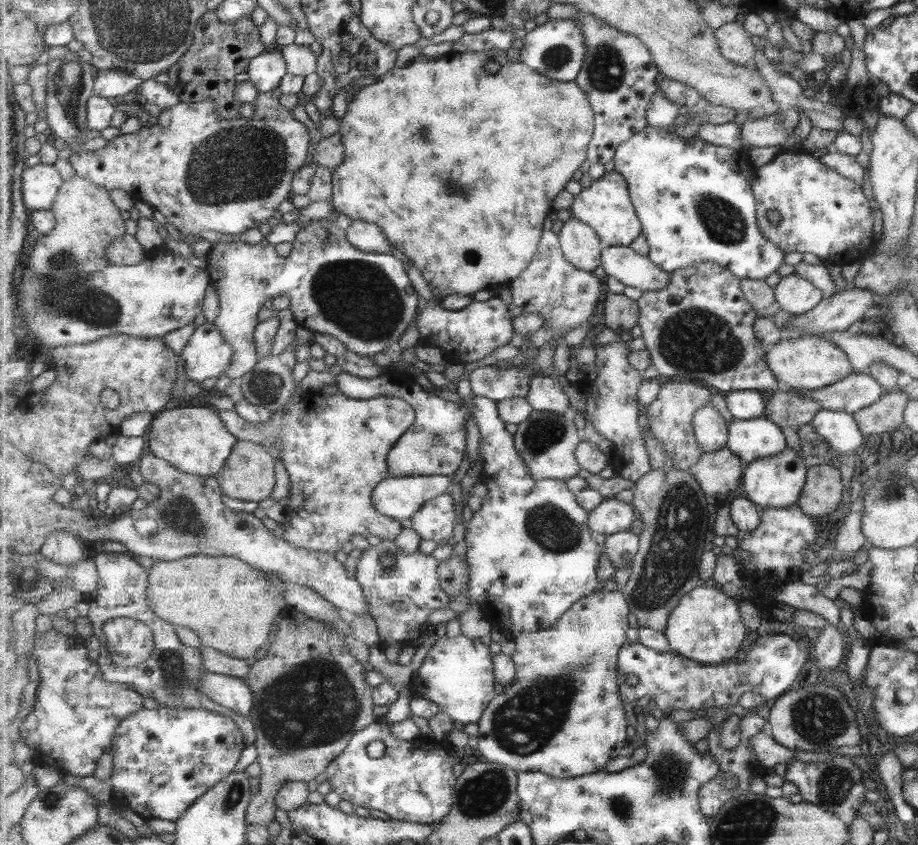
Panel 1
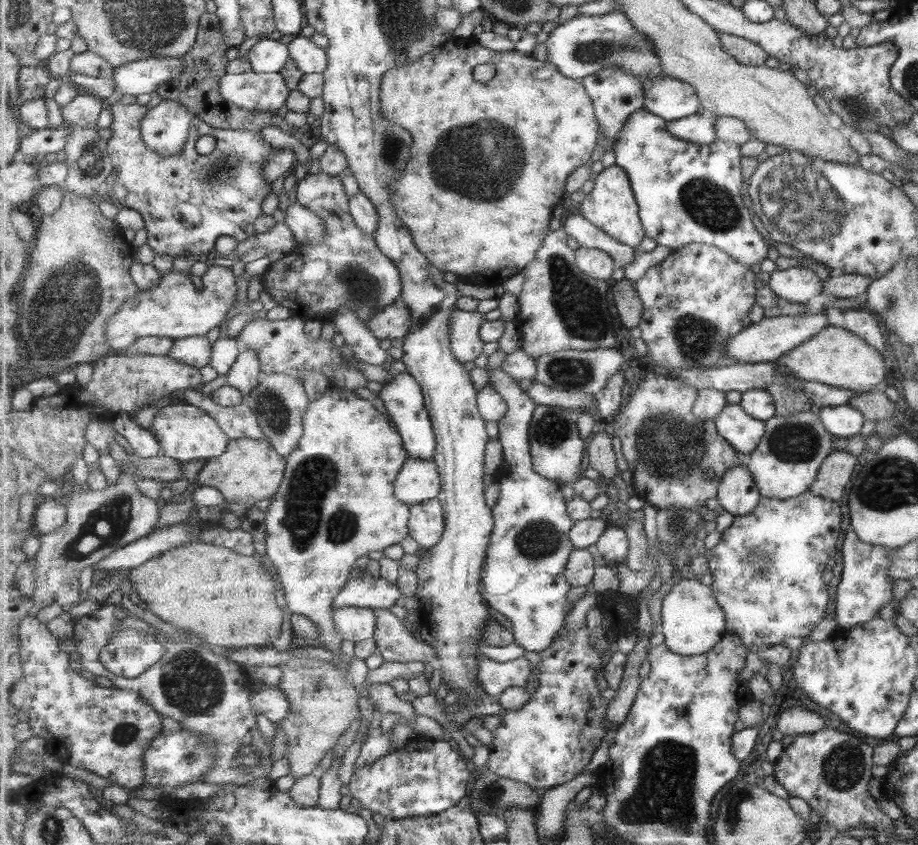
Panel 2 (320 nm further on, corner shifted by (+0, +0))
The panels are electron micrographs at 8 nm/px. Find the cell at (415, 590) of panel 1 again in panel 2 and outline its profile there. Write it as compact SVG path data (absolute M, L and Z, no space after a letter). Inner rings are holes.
M367 575L351 578L346 587L335 597L335 609L358 607L369 609L389 609L399 598L405 597L396 582L381 576Z

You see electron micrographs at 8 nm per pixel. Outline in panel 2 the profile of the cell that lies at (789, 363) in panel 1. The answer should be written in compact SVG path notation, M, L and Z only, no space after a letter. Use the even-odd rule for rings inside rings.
M828 324L795 350L783 355L777 363L792 368L803 381L826 384L856 394L875 390L875 386L881 384L887 374L885 360L875 347L847 329Z

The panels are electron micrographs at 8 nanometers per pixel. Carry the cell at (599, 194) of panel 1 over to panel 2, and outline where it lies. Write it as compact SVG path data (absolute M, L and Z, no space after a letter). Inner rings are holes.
M616 164L612 165L599 173L594 183L594 189L581 203L580 213L609 236L638 250L642 246L646 229L626 170Z

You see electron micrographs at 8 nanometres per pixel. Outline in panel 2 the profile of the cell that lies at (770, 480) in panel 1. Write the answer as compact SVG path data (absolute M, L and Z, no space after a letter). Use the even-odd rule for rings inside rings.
M810 411L799 412L771 418L766 423L765 436L746 462L764 497L785 500L802 495L812 486L818 468L832 450L832 434L826 431L818 415Z

